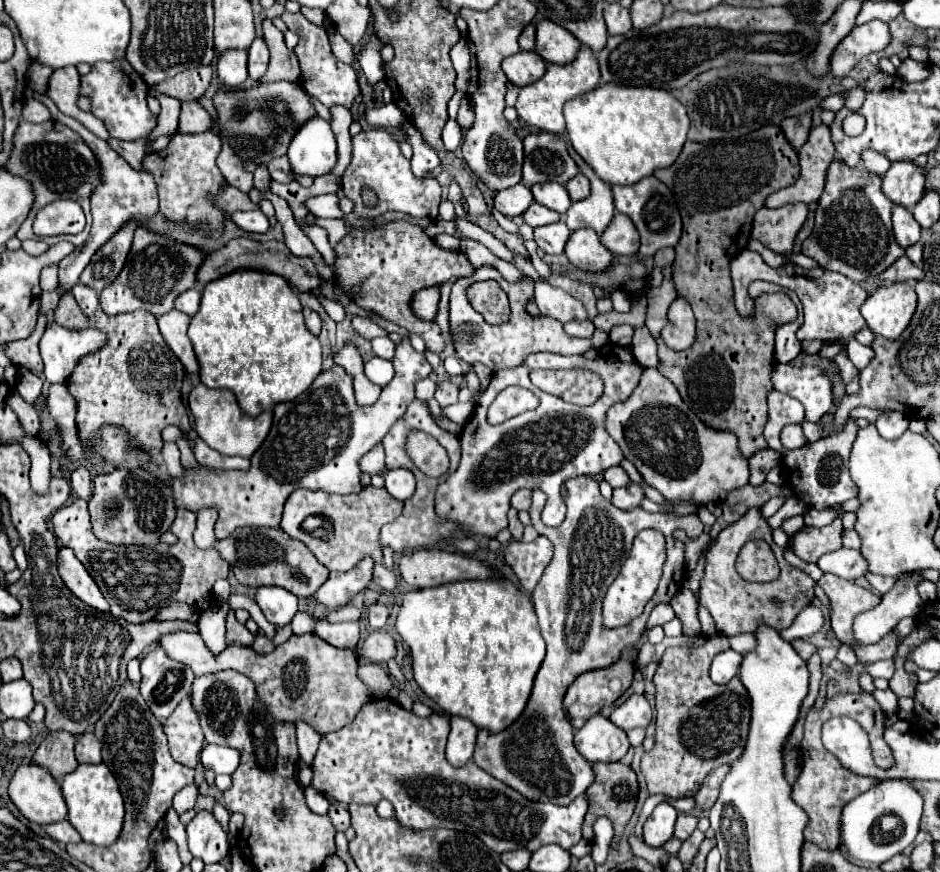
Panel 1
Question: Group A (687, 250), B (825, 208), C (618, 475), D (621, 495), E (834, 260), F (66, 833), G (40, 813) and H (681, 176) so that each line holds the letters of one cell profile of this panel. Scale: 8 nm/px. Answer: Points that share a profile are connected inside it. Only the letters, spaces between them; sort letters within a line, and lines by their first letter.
A H
B E
C
D
F
G

